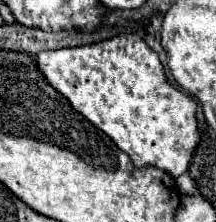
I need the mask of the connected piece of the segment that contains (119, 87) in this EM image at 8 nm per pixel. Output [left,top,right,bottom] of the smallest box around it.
[36,33,200,179]

